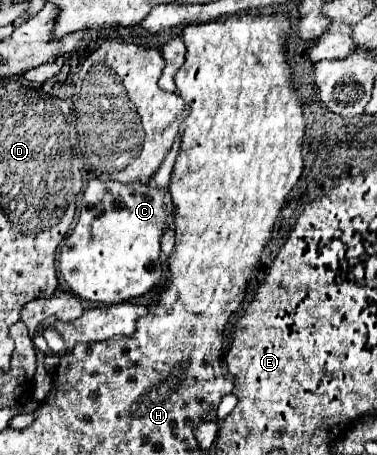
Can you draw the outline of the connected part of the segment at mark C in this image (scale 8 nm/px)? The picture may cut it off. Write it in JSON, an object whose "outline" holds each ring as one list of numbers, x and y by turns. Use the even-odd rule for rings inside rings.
{"outline":[[89,180,77,226,65,238,57,266,69,292,95,304,119,304,147,294,161,282,159,240,165,222,173,222,169,190]]}

